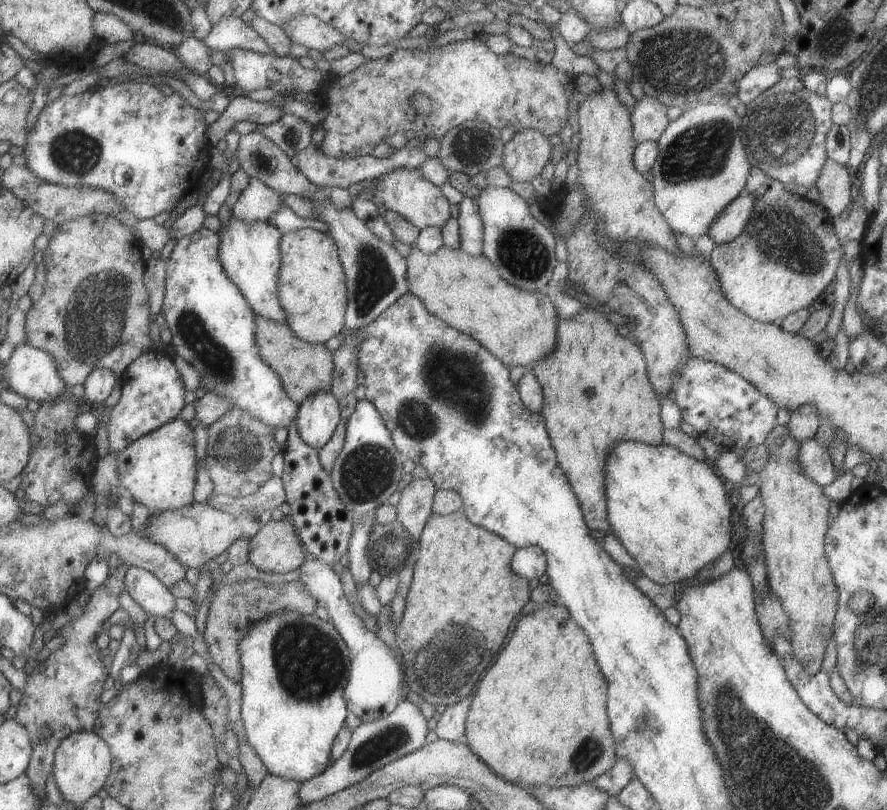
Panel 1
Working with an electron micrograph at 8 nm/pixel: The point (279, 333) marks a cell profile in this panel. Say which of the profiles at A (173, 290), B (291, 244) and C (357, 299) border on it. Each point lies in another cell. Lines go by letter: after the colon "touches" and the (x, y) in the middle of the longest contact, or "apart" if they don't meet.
A: touches (269, 365)
B: touches (299, 337)
C: apart

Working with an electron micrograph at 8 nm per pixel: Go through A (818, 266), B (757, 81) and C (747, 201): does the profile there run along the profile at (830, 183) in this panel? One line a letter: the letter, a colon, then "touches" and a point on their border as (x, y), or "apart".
A: touches (825, 209)
B: apart
C: apart

